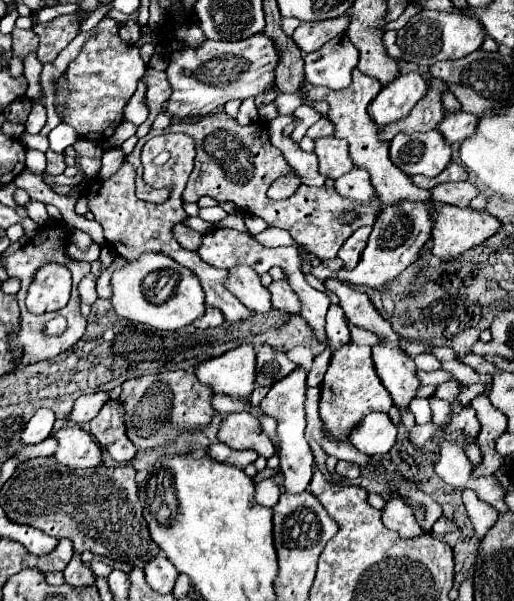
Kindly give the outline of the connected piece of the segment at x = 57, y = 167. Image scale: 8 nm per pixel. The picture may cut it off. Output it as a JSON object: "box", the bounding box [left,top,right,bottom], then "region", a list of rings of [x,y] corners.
{"box":[43,151,65,175],"region":[[[47,151],[47,167],[43,171],[43,175],[60,175],[65,171],[65,163],[63,163],[63,153],[55,153],[55,151]]]}

